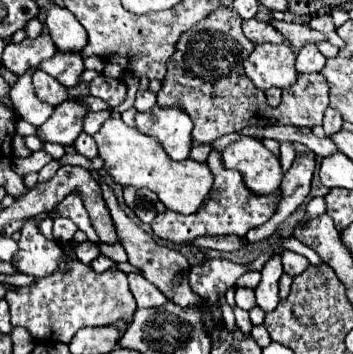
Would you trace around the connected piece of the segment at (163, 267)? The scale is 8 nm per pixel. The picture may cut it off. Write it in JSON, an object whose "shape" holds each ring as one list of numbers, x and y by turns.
{"shape":[[101,183,101,189,103,189,105,203,107,203,107,207,109,207,109,213,111,213,111,217,113,217,115,229,117,229,117,233,119,233,121,245,123,245,123,247,125,247,125,251,127,251,129,263,131,263,133,267,137,267,137,269,141,271,141,275,143,275,149,283,153,283,155,287,159,287,159,289,165,293,165,297,167,297,167,299,171,299,171,301,175,301,177,305,181,305,181,307,201,305,201,301,195,297,195,293,191,291,191,287,187,285,187,281,173,283,173,277,175,277,177,273,181,273,181,271,187,271,187,269,189,269,187,259,185,259,181,253,173,251,173,249,167,249,167,247,163,247,163,245,157,245,157,243,155,243,155,239,153,239,149,233,145,233,141,227,137,227,137,223,133,223,133,221,125,215,125,211,123,211,123,209,119,207,119,203,117,203,117,199,115,199,113,191,111,191,105,183]]}

